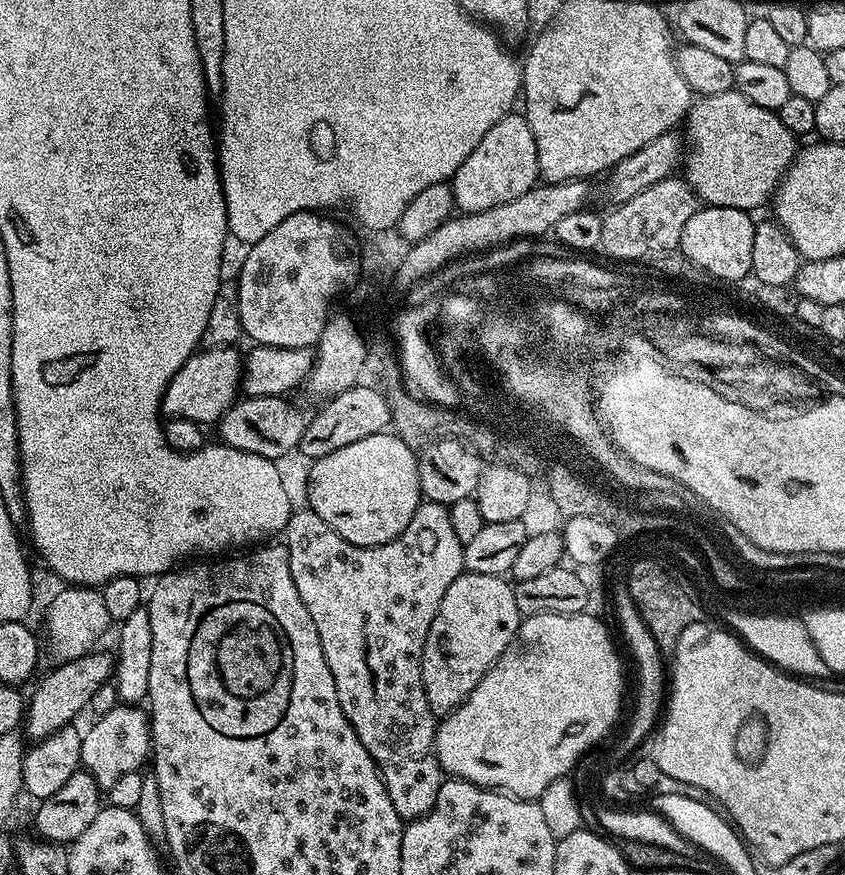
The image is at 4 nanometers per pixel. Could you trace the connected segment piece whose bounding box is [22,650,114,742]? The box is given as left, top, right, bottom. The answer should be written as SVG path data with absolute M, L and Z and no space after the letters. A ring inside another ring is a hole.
M93 650L87 652L85 656L79 656L76 660L57 663L53 672L46 673L44 677L41 675L35 681L35 684L37 683L36 689L33 690L32 696L30 692L26 700L26 711L22 725L23 735L29 741L45 740L50 738L50 734L69 727L75 721L72 719L103 690L104 683L107 680L109 683L113 679L113 653L100 651Z

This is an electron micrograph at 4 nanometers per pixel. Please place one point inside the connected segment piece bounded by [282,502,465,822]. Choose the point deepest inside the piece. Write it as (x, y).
(373, 606)

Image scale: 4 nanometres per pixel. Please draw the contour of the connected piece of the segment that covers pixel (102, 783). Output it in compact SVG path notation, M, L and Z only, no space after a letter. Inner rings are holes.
M117 703L116 708L104 712L81 735L83 771L89 772L101 790L106 790L122 778L122 774L139 772L149 763L152 750L152 725L143 707Z

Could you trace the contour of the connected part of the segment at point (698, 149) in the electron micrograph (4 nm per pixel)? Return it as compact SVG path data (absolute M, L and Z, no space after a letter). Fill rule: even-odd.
M738 91L699 97L688 109L686 125L686 183L696 194L697 201L714 208L737 208L751 213L773 199L774 193L792 165L798 151L798 138L778 118L771 108L763 108Z

